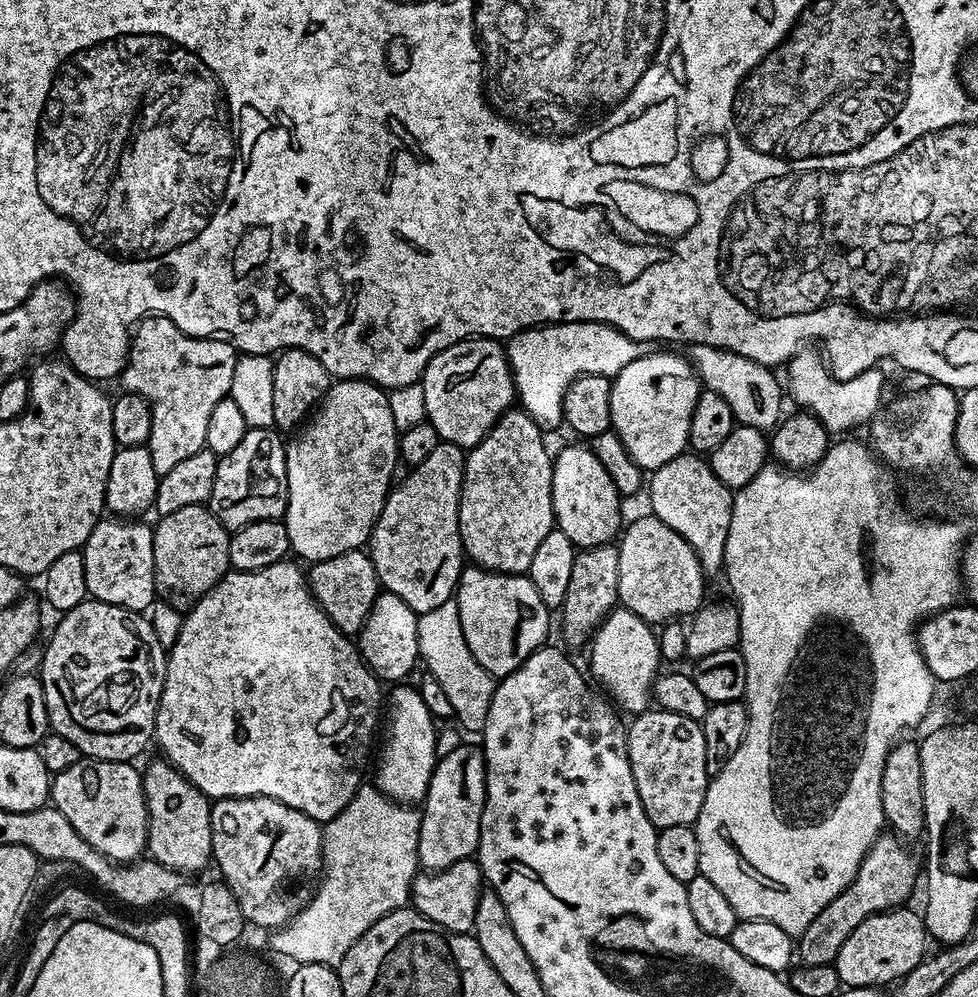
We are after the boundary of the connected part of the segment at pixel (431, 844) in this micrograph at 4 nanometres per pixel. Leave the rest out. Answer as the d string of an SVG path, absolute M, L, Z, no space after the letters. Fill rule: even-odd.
M468 742L461 743L459 748L437 759L420 812L418 858L421 869L441 872L446 866L454 866L454 862L469 859L475 853L485 798L484 754L477 745L475 748Z

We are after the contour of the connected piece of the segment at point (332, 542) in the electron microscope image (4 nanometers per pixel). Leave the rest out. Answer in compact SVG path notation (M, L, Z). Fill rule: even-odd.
M336 380L329 387L324 399L311 413L310 419L295 433L296 437L287 441L284 449L286 458L286 482L288 483L288 505L283 514L284 525L290 534L290 549L301 556L301 561L315 562L317 560L329 560L338 558L338 554L355 552L367 545L368 539L372 537L372 528L376 525L378 514L382 510L384 500L387 498L390 489L393 487L392 471L398 465L398 433L394 426L394 414L392 413L392 401L389 393L378 384L372 384L368 380Z

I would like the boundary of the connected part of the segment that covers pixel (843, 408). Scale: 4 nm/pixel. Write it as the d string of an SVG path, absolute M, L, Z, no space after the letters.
M807 351L797 352L786 365L786 388L792 391L793 398L800 403L797 405L817 416L829 434L848 434L851 428L859 424L867 425L882 407L880 395L884 392L884 376L880 373L881 369L874 367L849 380L836 380L828 371L825 357L819 351Z

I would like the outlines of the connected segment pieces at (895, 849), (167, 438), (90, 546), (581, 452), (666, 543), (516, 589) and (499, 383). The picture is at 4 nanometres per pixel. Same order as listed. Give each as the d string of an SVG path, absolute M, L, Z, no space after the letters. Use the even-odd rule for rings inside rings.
M882 834L873 842L858 874L848 883L846 890L842 890L838 898L831 900L822 910L822 914L818 914L818 918L814 918L814 922L810 922L810 926L806 926L806 930L798 937L798 960L801 965L833 963L838 950L842 950L842 942L846 942L846 938L854 934L856 927L866 922L866 918L879 912L889 912L891 908L899 908L909 903L908 899L911 898L912 891L916 888L916 879L919 876L921 879L922 864L921 861L920 864L916 861L914 853L908 852L907 847L909 848L907 843L901 842L892 834Z
M159 314L145 316L136 325L128 345L128 361L118 377L118 384L121 384L119 387L123 391L145 396L148 400L152 425L146 447L150 450L150 458L154 458L157 474L174 470L178 462L190 458L190 454L198 454L206 446L206 425L210 422L210 413L228 395L237 355L236 349L227 339L187 336L178 330L178 326L174 326L170 318Z
M101 518L82 551L89 597L144 614L157 603L158 593L154 578L153 525L140 523L144 522L136 518Z
M572 444L552 461L552 515L555 527L577 549L611 544L621 535L620 503L622 497L614 486L606 466L592 452L591 447Z
M645 514L623 529L618 540L619 603L650 625L663 626L679 621L680 616L691 617L699 612L704 599L706 577L698 562L698 554L666 522Z
M479 566L465 567L454 599L458 618L462 618L466 646L470 646L470 654L478 658L493 678L503 678L518 670L547 641L544 639L548 636L550 609L542 602L538 590L534 590L534 582L527 574L511 576Z
M473 338L463 340L442 350L428 363L422 377L424 386L424 415L427 423L434 426L441 441L457 444L465 450L472 448L494 427L505 412L513 407L517 399L516 383L512 381L512 367L508 365L505 345L498 340Z

